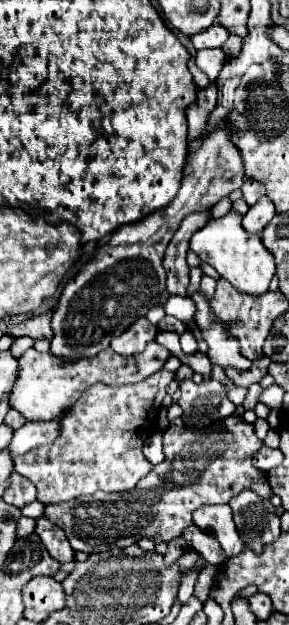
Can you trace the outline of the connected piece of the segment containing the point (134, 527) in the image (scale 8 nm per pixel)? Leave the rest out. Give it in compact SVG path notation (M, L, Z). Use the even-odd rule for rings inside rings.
M236 416L216 422L210 430L186 430L176 418L164 430L166 460L142 478L138 490L130 494L116 494L112 500L70 500L44 508L44 518L66 532L74 550L104 552L110 548L126 548L148 536L156 542L170 542L192 524L192 512L202 504L226 504L244 488L258 490L260 496L270 498L272 490L262 472L252 466L252 456L264 446L256 436L254 426Z

